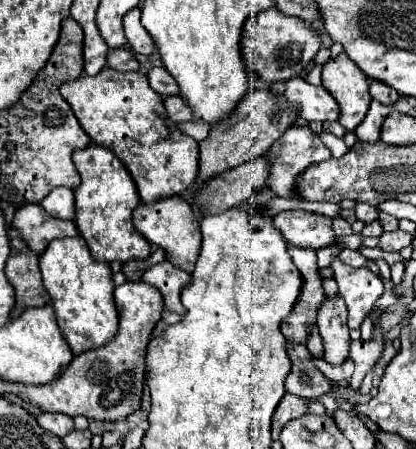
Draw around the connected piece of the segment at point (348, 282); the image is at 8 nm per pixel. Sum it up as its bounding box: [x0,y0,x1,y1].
[330,257,384,329]

